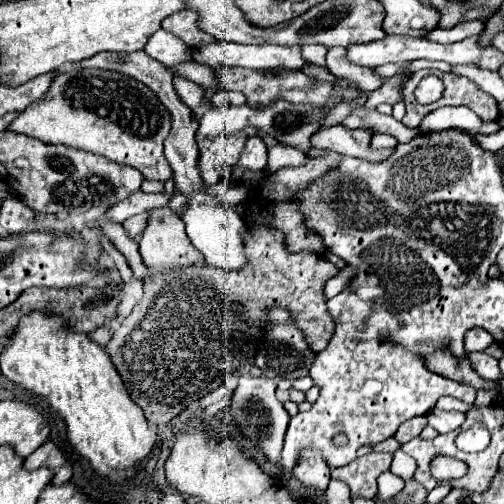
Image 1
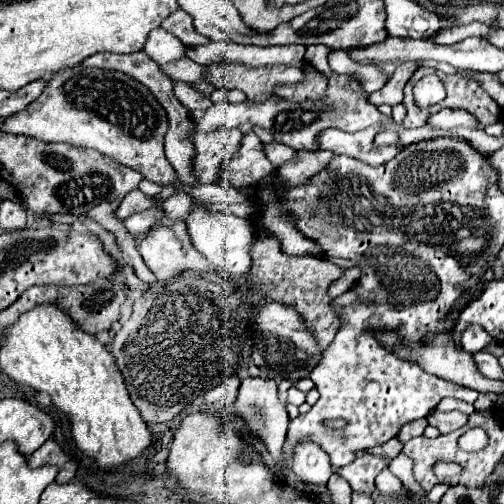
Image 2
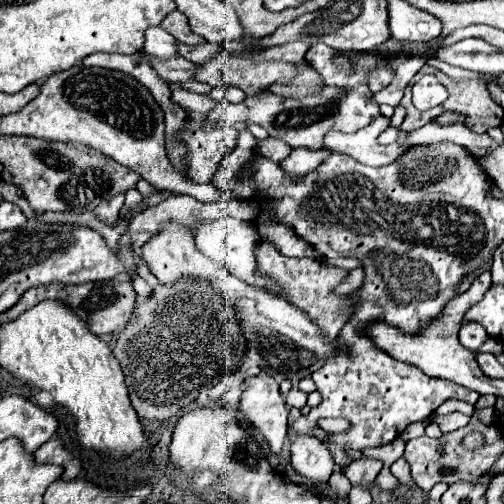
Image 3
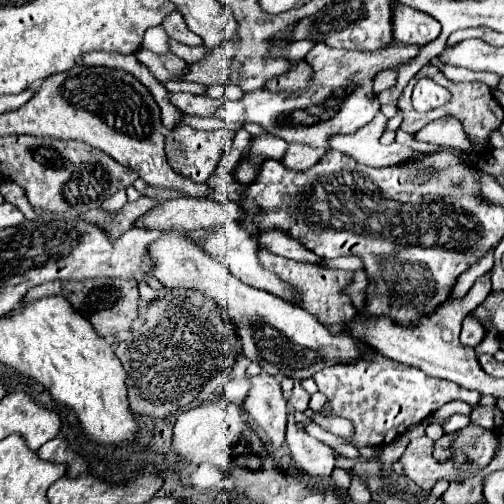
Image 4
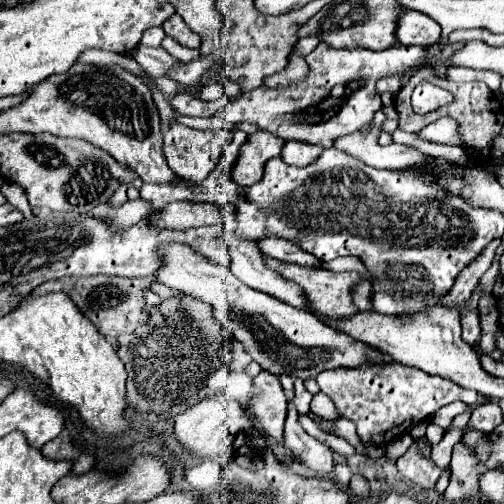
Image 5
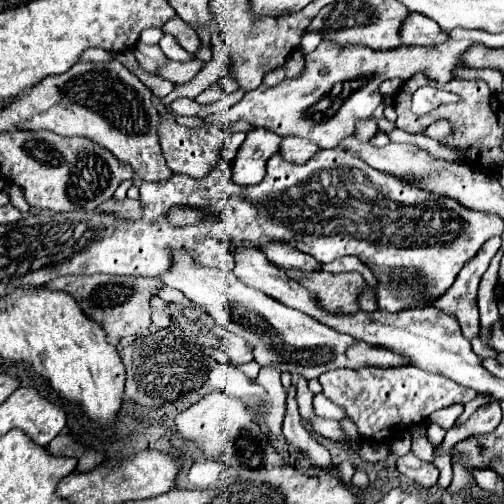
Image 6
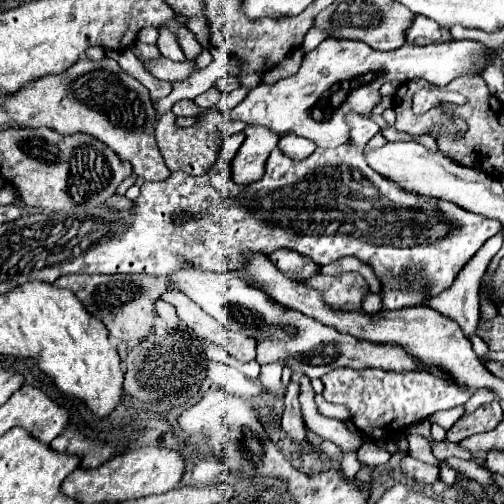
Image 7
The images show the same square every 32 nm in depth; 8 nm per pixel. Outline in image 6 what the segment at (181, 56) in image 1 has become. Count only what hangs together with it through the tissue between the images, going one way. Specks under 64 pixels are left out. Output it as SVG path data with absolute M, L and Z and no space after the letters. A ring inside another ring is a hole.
M150 28L150 30L144 30L142 32L140 42L150 44L150 46L156 46L160 42L160 36L162 36L162 28Z

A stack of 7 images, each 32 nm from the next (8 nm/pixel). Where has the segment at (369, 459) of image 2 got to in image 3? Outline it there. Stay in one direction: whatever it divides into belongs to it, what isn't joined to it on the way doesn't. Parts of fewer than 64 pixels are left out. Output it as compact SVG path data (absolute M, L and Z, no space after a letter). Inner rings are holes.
M358 458L356 462L344 466L344 476L350 480L352 486L360 486L364 490L370 490L374 484L374 478L378 476L378 472L382 470L382 460L376 458Z

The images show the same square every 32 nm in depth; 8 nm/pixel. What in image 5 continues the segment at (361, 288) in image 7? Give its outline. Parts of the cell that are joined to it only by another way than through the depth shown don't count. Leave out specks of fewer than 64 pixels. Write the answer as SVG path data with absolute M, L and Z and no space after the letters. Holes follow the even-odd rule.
M264 254L264 264L268 264L268 268L280 272L280 276L286 276L286 280L296 282L306 292L308 306L314 314L320 316L320 320L342 320L342 318L352 317L356 314L351 288L358 283L358 272L332 272L332 270L324 270L324 268L308 268L308 266L282 262L282 260L270 258L266 254Z

